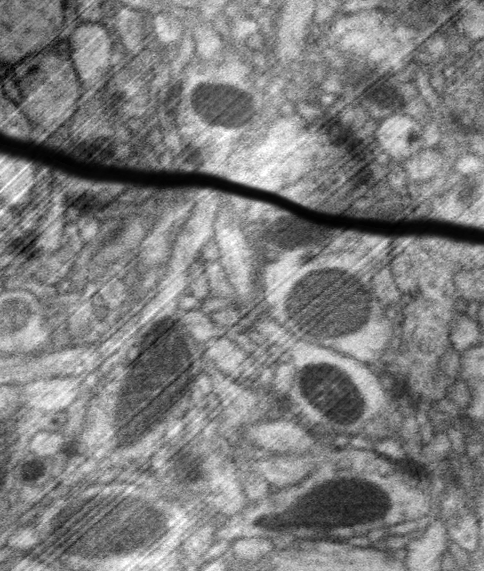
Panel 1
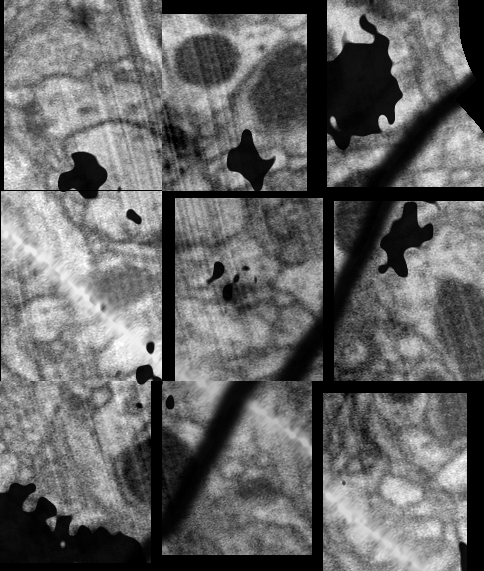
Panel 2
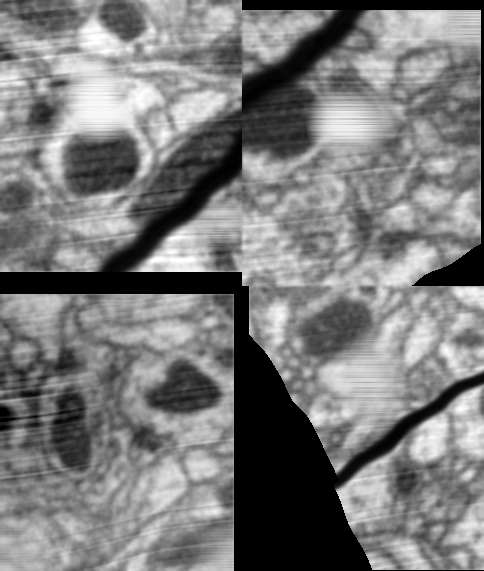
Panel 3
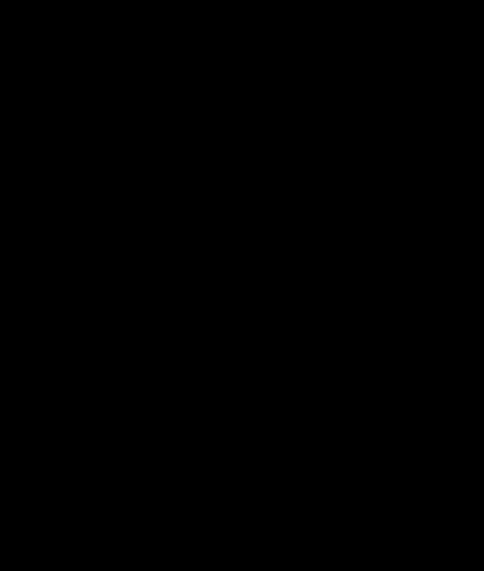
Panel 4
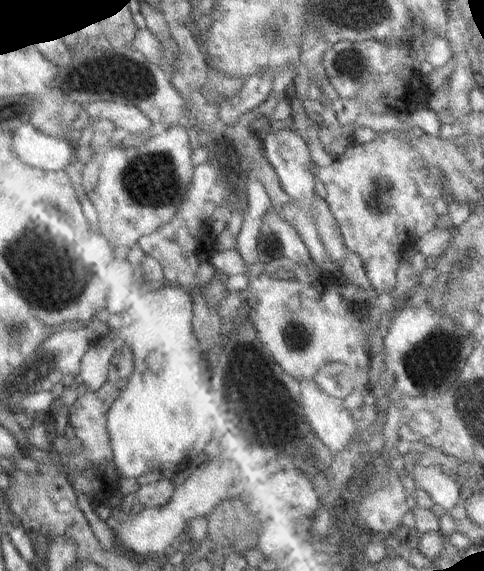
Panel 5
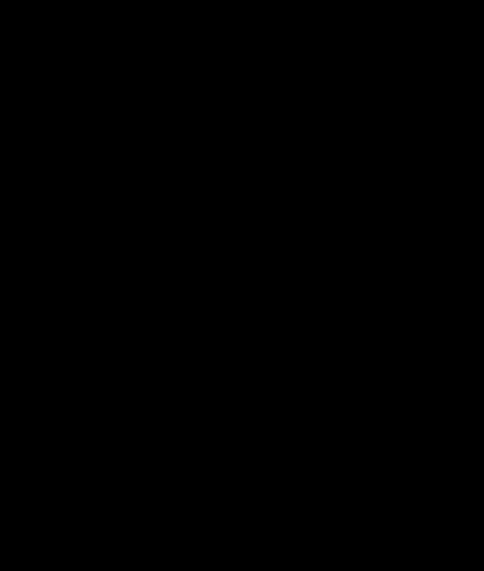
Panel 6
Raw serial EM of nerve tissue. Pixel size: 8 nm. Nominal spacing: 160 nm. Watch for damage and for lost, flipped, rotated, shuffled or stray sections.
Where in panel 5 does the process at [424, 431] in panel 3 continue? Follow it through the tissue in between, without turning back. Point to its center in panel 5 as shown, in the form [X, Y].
[32, 146]

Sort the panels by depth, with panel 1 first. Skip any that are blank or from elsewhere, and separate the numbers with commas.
1, 3, 5, 2

